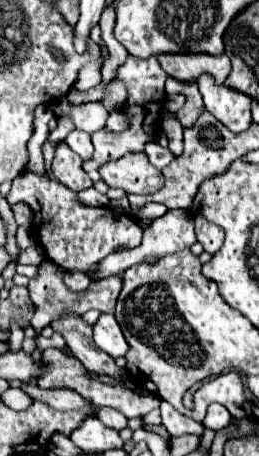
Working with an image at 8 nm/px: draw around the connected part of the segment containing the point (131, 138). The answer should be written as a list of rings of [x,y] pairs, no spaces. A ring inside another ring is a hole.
[[[128,55],[128,59],[118,67],[116,71],[116,79],[122,81],[126,85],[128,91],[128,99],[122,105],[122,113],[128,117],[128,127],[120,133],[108,131],[106,127],[100,129],[98,133],[92,133],[92,145],[94,145],[94,155],[90,161],[84,163],[84,171],[90,175],[92,181],[98,181],[98,167],[102,163],[106,163],[108,159],[118,159],[124,153],[130,151],[144,151],[146,143],[154,141],[156,133],[158,133],[158,123],[162,119],[162,107],[164,107],[164,81],[168,79],[166,71],[158,65],[156,57],[150,59],[138,59]],[[138,107],[138,109],[134,109]]]

